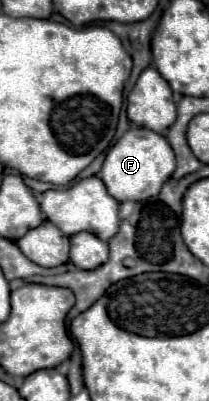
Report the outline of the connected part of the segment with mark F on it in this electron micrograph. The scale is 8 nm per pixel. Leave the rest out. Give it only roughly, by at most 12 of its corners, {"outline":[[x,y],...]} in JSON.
{"outline":[[131,126],[99,178],[117,202],[155,196],[175,170],[165,136]]}

